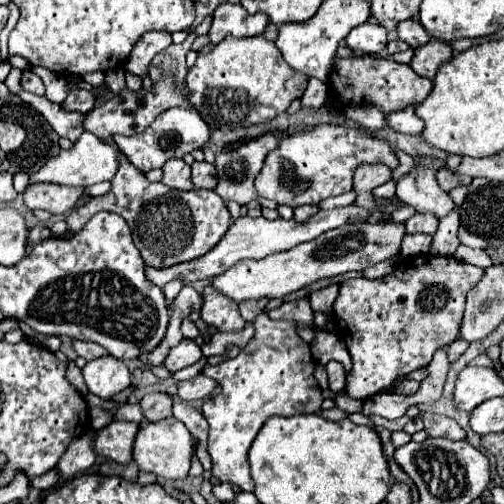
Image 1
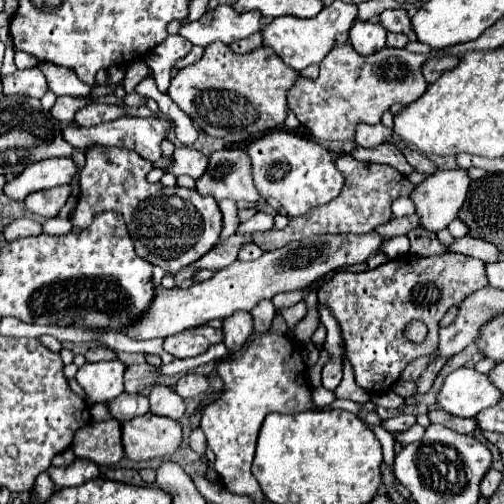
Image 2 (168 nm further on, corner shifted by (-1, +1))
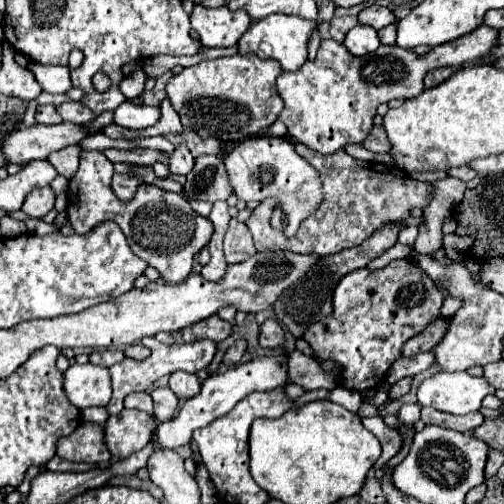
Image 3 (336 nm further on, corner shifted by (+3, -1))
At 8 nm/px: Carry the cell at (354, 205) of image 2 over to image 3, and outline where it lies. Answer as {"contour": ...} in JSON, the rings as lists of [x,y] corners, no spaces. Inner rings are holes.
{"contour":[[[296,143],[296,151],[302,157],[306,157],[310,165],[318,167],[318,171],[322,173],[322,181],[326,183],[326,199],[322,203],[322,209],[310,215],[310,219],[302,221],[294,237],[286,237],[280,231],[270,227],[268,219],[276,203],[274,201],[260,203],[254,209],[252,217],[246,221],[258,251],[288,249],[288,251],[318,253],[318,255],[340,253],[348,247],[360,245],[382,225],[388,225],[398,219],[406,219],[412,207],[424,207],[428,203],[428,193],[432,191],[430,183],[414,181],[406,171],[398,167],[358,161],[350,157],[344,149],[336,151],[334,155],[322,155],[318,151],[310,151],[310,147],[302,143]]]}

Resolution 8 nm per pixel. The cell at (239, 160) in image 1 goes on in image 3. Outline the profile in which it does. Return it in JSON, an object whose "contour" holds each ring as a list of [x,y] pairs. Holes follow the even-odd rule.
{"contour":[[[200,155],[194,169],[188,175],[184,185],[188,197],[202,201],[226,201],[234,189],[228,179],[228,171],[222,155]]]}

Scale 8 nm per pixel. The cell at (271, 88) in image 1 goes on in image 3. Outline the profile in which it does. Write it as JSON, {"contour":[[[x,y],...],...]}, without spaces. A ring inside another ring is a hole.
{"contour":[[[238,53],[214,61],[200,61],[194,67],[182,69],[182,73],[168,81],[166,95],[186,129],[196,131],[204,139],[218,137],[222,141],[242,141],[246,137],[264,135],[284,109],[284,101],[276,93],[276,77],[280,73],[278,61],[258,59],[254,53]]]}

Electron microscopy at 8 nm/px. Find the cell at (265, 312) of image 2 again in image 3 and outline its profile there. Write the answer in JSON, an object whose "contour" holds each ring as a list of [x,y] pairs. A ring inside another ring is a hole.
{"contour":[[[266,319],[260,325],[260,339],[258,341],[260,341],[262,347],[280,347],[280,345],[284,345],[284,331],[276,323],[276,319]]]}

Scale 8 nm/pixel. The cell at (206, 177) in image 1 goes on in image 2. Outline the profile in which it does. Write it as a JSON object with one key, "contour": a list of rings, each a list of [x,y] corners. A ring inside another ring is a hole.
{"contour":[[[176,147],[174,151],[174,165],[168,167],[170,173],[174,173],[176,177],[180,175],[190,175],[194,179],[198,179],[208,167],[208,157],[202,155],[198,149],[194,147]]]}

